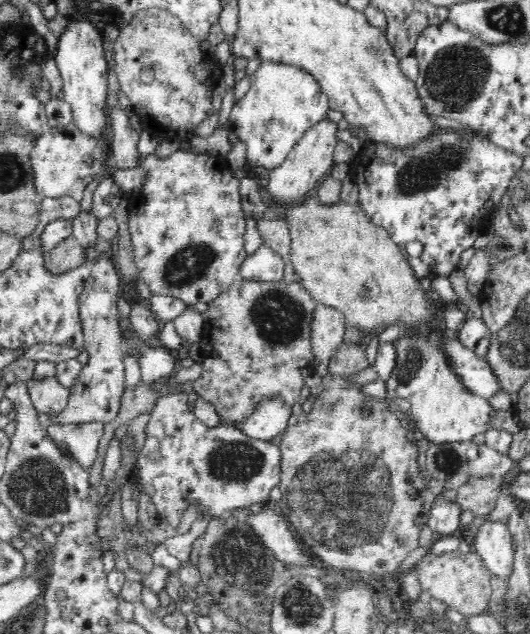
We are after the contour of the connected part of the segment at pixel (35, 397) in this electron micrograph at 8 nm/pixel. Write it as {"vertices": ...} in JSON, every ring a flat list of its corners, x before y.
{"vertices":[[57,376,42,383,32,383,30,380,27,386,31,404,38,411,51,415,62,414,68,407,68,389]]}

